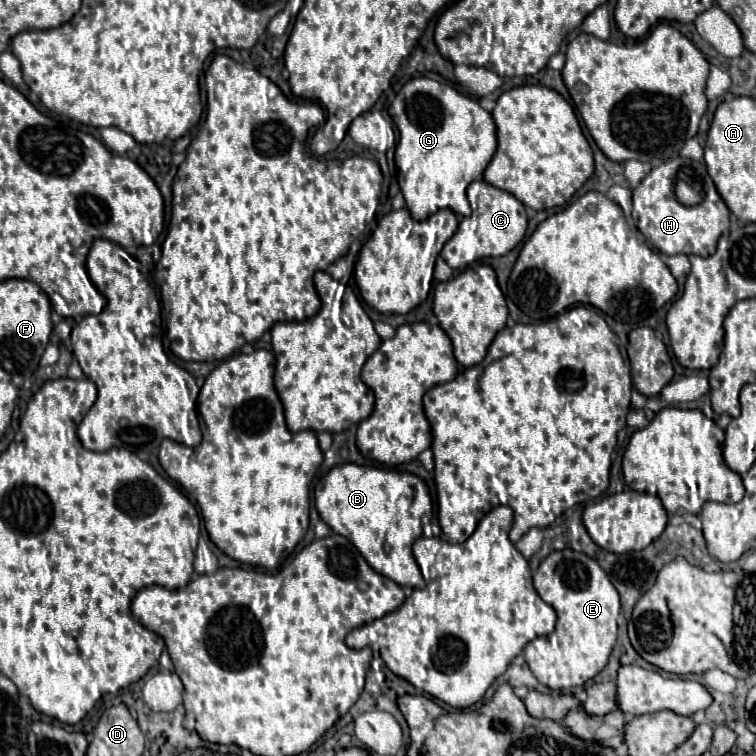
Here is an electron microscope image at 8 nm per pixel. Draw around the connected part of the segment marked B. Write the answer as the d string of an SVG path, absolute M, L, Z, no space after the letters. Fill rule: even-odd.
M338 464L316 484L314 504L320 518L346 536L378 574L400 586L424 586L412 556L412 542L422 536L422 526L432 518L432 500L422 478L394 468Z

